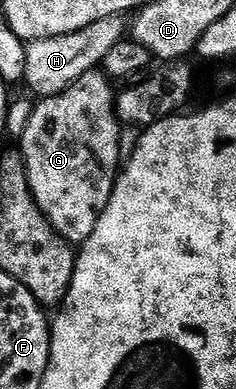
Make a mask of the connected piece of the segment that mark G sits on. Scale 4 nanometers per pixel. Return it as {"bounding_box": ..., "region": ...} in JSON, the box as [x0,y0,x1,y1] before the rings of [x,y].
{"bounding_box":[22,71,122,243],"region":[[[93,71],[82,75],[82,79],[75,81],[65,93],[59,93],[53,97],[45,97],[37,100],[35,103],[36,110],[28,117],[28,122],[24,125],[24,149],[22,148],[22,156],[24,166],[26,167],[26,176],[28,176],[28,186],[34,195],[34,199],[38,203],[38,207],[44,213],[44,217],[52,224],[52,228],[56,230],[59,237],[66,238],[69,243],[82,243],[94,231],[94,227],[98,223],[98,219],[102,215],[102,211],[108,205],[108,200],[112,194],[112,189],[116,185],[116,178],[121,172],[122,164],[119,161],[119,139],[122,132],[122,125],[117,120],[116,115],[116,97],[114,90],[112,91],[113,82],[107,73],[103,71]]]}

